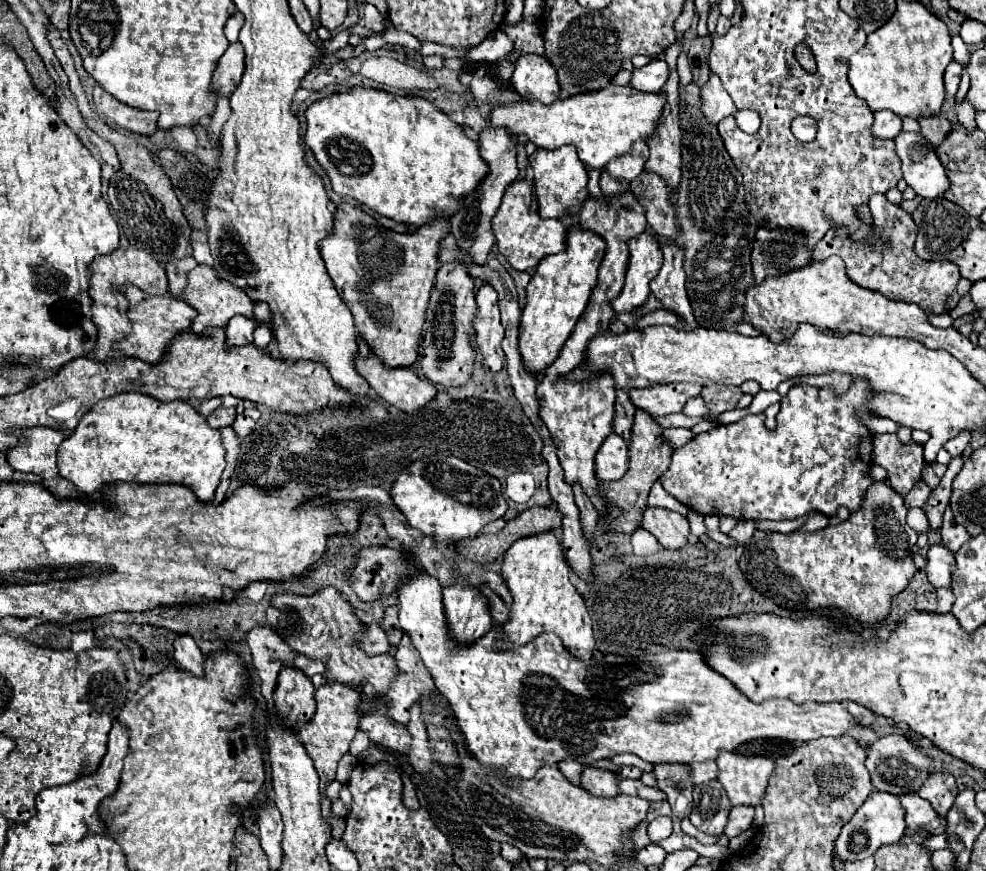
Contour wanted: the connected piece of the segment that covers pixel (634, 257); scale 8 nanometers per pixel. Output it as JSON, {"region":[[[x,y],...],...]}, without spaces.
{"region":[[[641,233],[637,239],[629,239],[629,267],[625,273],[625,287],[621,295],[611,301],[615,313],[633,311],[647,301],[651,293],[649,283],[659,273],[661,263],[661,245],[653,233]]]}

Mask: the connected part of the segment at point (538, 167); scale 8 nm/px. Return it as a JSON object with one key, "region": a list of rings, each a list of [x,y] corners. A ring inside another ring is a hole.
{"region":[[[559,147],[555,151],[535,149],[535,153],[529,157],[529,165],[533,167],[533,181],[537,187],[541,219],[559,219],[563,215],[575,215],[581,211],[581,205],[589,195],[589,175],[585,165],[579,161],[575,147]]]}

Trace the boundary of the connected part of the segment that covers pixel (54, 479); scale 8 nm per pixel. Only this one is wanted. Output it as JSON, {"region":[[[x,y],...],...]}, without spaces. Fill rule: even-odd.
{"region":[[[49,427],[15,429],[17,445],[5,451],[7,463],[15,471],[35,473],[43,479],[43,487],[59,497],[59,483],[63,481],[57,471],[57,449],[65,435]]]}

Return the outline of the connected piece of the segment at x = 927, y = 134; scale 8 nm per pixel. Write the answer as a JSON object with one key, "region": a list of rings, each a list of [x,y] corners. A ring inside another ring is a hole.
{"region":[[[923,117],[919,119],[919,125],[921,125],[921,135],[931,143],[931,145],[939,145],[947,133],[951,131],[951,123],[943,117]]]}

